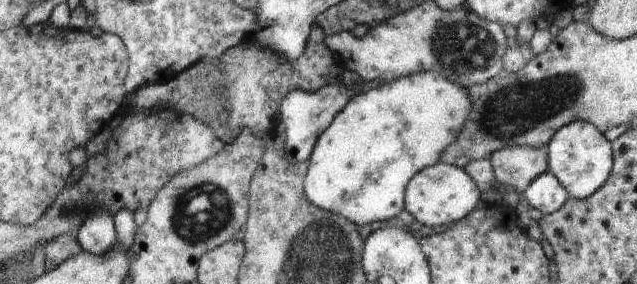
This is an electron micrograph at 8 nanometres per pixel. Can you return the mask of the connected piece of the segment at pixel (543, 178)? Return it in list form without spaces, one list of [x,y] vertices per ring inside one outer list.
[[[549,171],[537,178],[524,194],[529,206],[537,208],[543,215],[553,214],[570,197]]]

